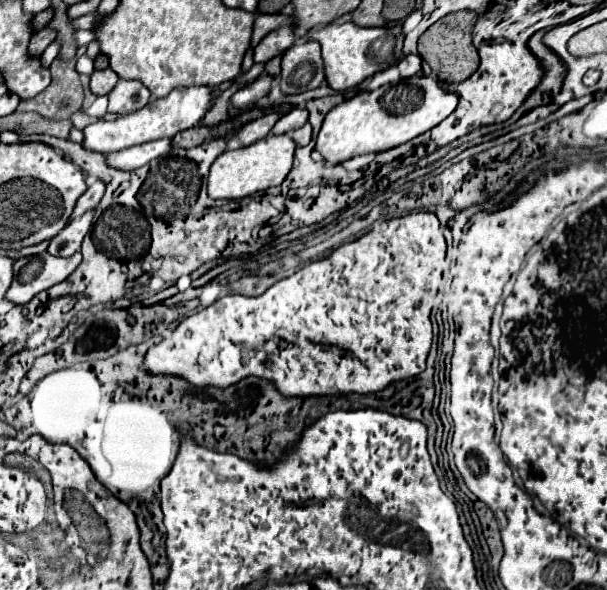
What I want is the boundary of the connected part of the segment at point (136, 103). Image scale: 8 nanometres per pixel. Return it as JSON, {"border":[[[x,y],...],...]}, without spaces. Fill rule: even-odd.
{"border":[[[119,80],[117,86],[109,92],[107,110],[117,116],[127,116],[141,110],[149,102],[149,90],[135,80]]]}

